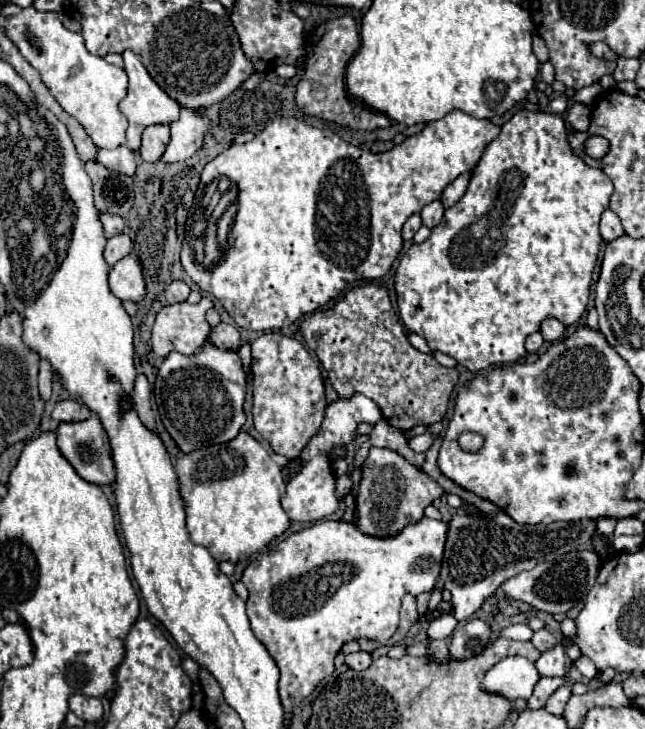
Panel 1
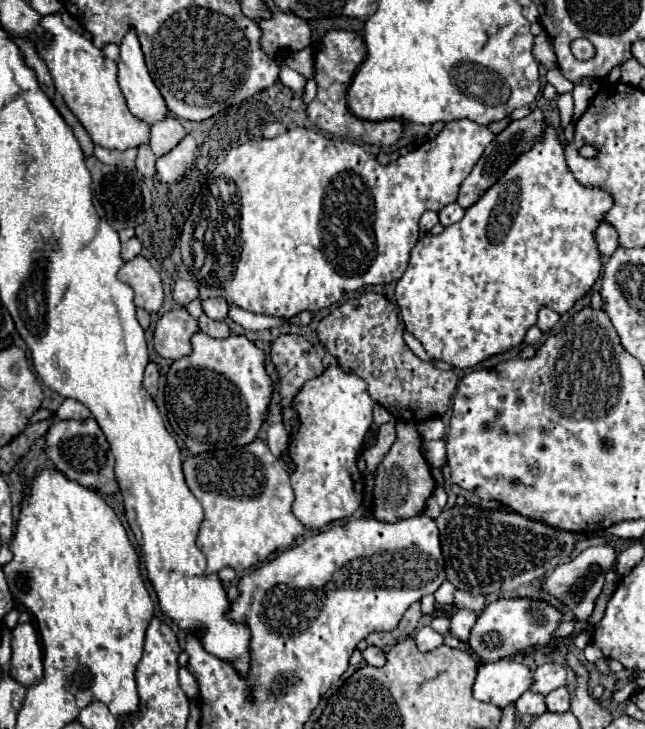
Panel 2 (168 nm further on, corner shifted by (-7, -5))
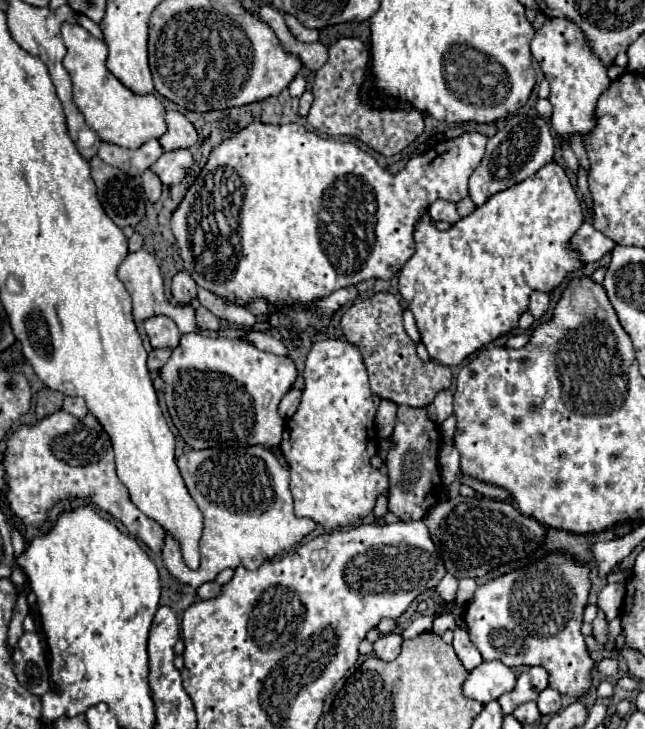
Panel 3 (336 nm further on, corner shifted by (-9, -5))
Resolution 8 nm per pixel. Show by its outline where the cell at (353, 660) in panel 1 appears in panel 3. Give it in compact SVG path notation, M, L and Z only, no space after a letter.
M390 632L390 634L384 634L380 636L376 642L374 642L374 654L386 662L394 660L398 654L400 654L400 648L402 648L402 634L398 632Z

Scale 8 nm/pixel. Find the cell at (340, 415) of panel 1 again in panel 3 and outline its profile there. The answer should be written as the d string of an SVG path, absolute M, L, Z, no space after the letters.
M342 338L320 340L312 346L306 358L304 380L306 382L302 390L302 402L294 416L286 420L280 444L290 468L290 492L294 496L296 516L312 518L328 530L354 526L358 520L362 520L374 510L378 496L386 494L390 486L388 476L370 464L378 446L378 436L374 428L374 416L378 406L370 392L368 372L362 362L362 354L354 344Z

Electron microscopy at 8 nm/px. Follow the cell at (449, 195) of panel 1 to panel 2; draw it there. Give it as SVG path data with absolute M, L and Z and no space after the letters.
M534 108L528 118L510 122L510 124L496 136L496 140L486 148L484 156L482 156L482 158L478 160L478 164L472 168L470 176L462 182L460 194L458 194L458 200L456 200L456 202L458 202L464 210L470 208L470 206L504 174L504 170L506 170L524 150L528 150L528 148L532 146L534 138L538 138L538 136L542 134L542 128L544 128L544 114L542 114L542 110L538 110L538 108Z

